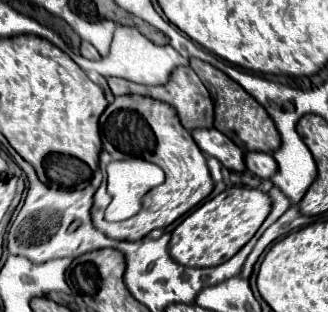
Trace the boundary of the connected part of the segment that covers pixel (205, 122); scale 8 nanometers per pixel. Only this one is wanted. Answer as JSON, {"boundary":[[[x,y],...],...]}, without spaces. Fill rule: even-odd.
{"boundary":[[[188,66],[176,68],[172,72],[168,84],[162,84],[162,86],[142,86],[142,84],[134,84],[134,82],[128,82],[128,80],[122,80],[122,78],[108,78],[108,86],[110,86],[114,96],[140,94],[140,96],[150,96],[150,98],[156,98],[156,100],[162,100],[162,102],[170,104],[178,112],[178,118],[180,118],[180,122],[186,130],[210,128],[212,122],[214,122],[214,110],[212,110],[214,106],[212,106],[210,94],[208,94],[206,86],[200,82],[200,78]]]}

